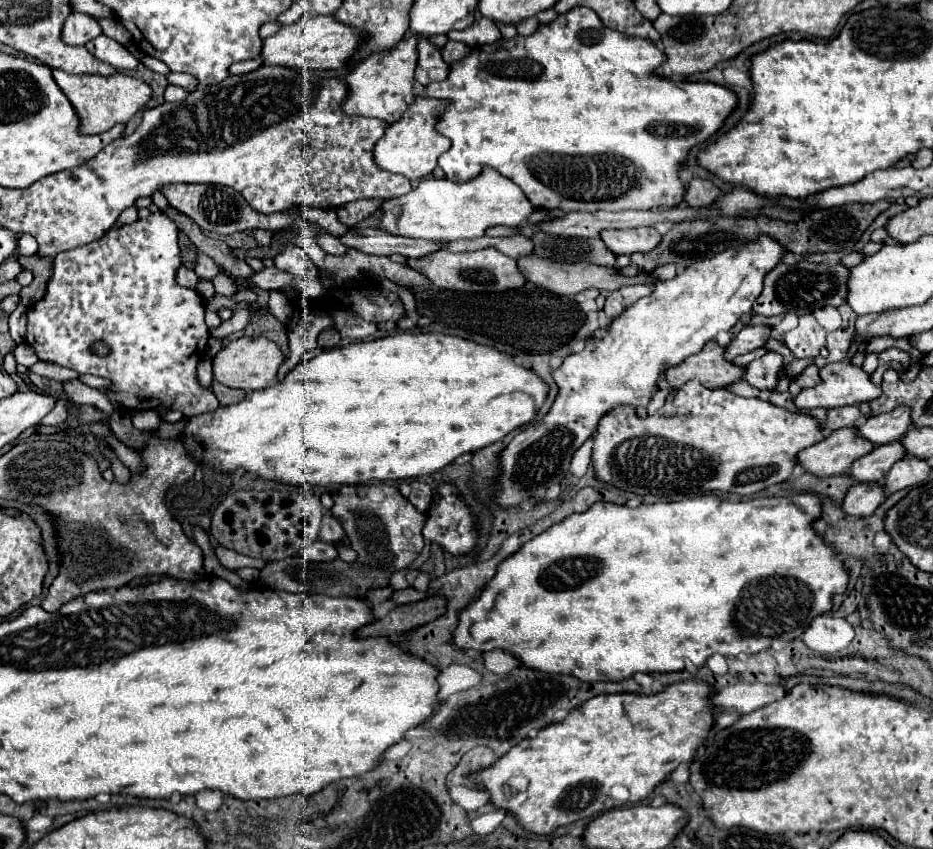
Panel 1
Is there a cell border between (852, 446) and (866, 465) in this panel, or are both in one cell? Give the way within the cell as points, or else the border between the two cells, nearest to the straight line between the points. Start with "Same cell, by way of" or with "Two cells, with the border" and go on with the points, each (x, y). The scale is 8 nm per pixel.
Two cells, with the border (846, 474), (855, 460), (868, 454), (876, 447)

